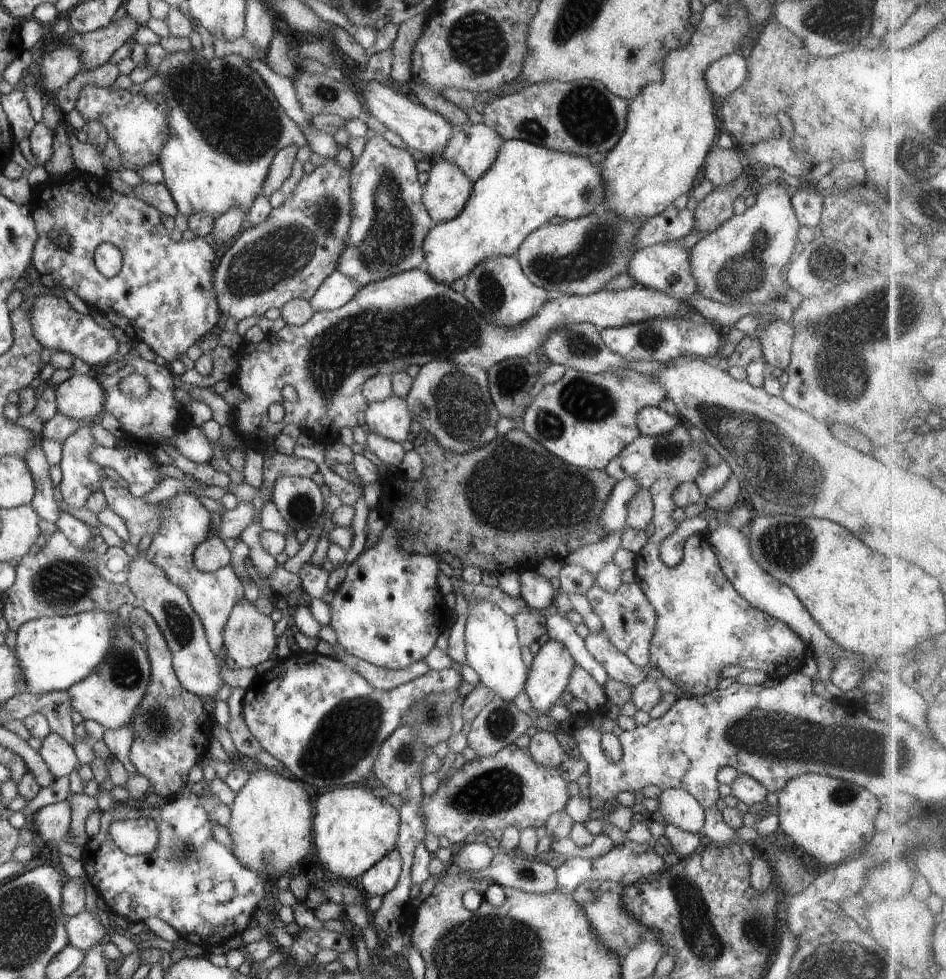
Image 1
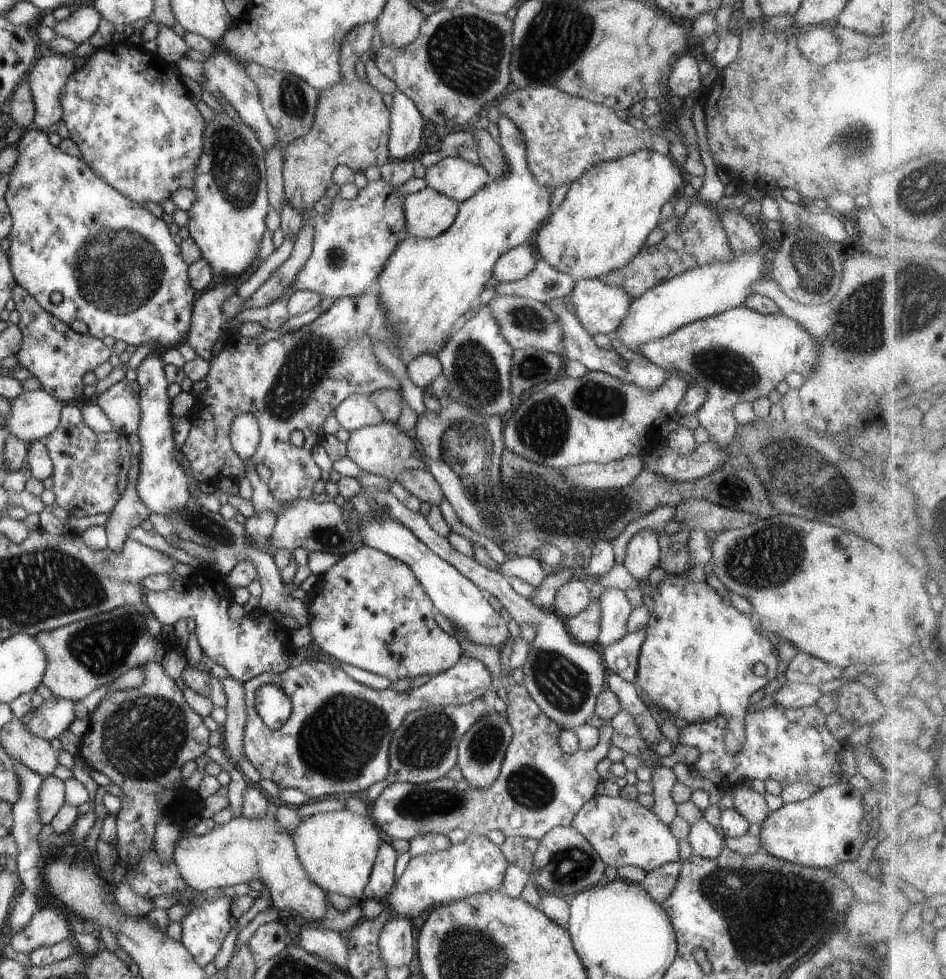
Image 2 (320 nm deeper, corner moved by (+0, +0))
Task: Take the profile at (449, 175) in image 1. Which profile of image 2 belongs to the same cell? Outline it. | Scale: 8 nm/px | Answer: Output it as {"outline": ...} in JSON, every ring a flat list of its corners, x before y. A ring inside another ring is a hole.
{"outline":[[432,188,406,195,404,218,406,230,417,238,435,238,455,222,459,203]]}

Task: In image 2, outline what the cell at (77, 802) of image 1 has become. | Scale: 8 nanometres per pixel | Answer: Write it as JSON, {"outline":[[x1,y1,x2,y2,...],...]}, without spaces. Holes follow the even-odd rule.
{"outline":[[271,799,264,818,246,818,241,814,226,824,216,824,202,835,182,830,174,846,174,862,192,890,207,893,243,883,264,885,270,892,272,908,296,910,304,918,303,922,322,920,329,909,330,894,308,878,300,864,296,844,282,828,277,811,278,805]]}

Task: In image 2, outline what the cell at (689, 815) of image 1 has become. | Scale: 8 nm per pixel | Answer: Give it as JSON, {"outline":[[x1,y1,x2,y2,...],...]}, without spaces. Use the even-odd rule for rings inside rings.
{"outline":[[705,817,690,826,687,840,692,847,693,856,700,856,709,860,720,856,720,852,725,848,717,824,707,821]]}

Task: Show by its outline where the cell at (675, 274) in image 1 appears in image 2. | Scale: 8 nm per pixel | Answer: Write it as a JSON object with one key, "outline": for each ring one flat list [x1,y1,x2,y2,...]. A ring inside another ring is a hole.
{"outline":[[601,278,576,281,569,297,573,314,592,337,616,332,634,302,632,294]]}

